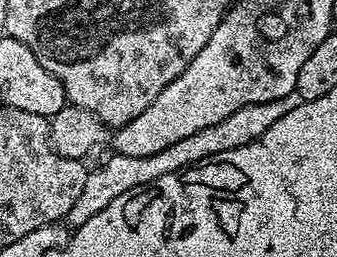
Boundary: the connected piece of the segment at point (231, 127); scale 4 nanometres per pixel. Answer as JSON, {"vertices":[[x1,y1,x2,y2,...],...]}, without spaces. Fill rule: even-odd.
{"vertices":[[296,90,291,91,286,97,278,101,262,101,258,105,246,105,238,109,238,113,230,113,226,121,218,121,218,125,210,125,210,129,202,129,199,133,193,133,170,149,162,149,162,153,154,153,150,157,126,157,115,153,101,167,92,167,86,177,86,189,82,189,82,197,74,201,74,209,70,209,66,220,69,228,81,227,94,213,102,213,114,197,122,197,122,193,130,193,139,187,150,185,158,181,158,177,166,177,166,173,182,171,186,167,195,167,197,163,214,157,218,153,226,153,226,149,238,149,242,145,250,145,255,139,260,139,270,125,275,125,280,118,286,117,290,109,294,109,302,102,300,94]]}

